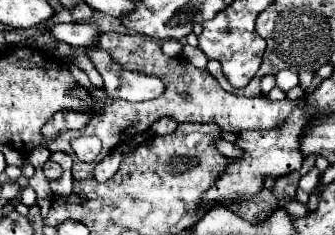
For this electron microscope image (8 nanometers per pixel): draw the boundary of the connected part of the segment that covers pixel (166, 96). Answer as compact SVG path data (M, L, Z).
M103 33L99 47L109 51L117 63L121 63L125 69L155 75L165 83L163 95L159 95L153 101L143 103L129 103L129 101L113 101L111 105L95 103L95 109L101 109L101 113L91 113L91 121L81 131L65 131L61 133L51 145L47 145L51 151L63 151L73 157L73 149L69 149L71 139L79 135L95 135L103 143L103 153L99 153L99 159L103 159L111 149L121 142L121 135L127 135L127 139L147 131L151 123L155 123L161 117L173 117L179 123L217 123L225 131L239 133L241 129L273 129L285 121L285 117L295 109L303 105L303 99L297 101L267 101L267 97L239 97L233 93L227 93L221 89L217 79L209 71L201 71L193 67L183 57L167 57L161 51L161 45L153 39L141 37L141 35L127 35L127 33Z

